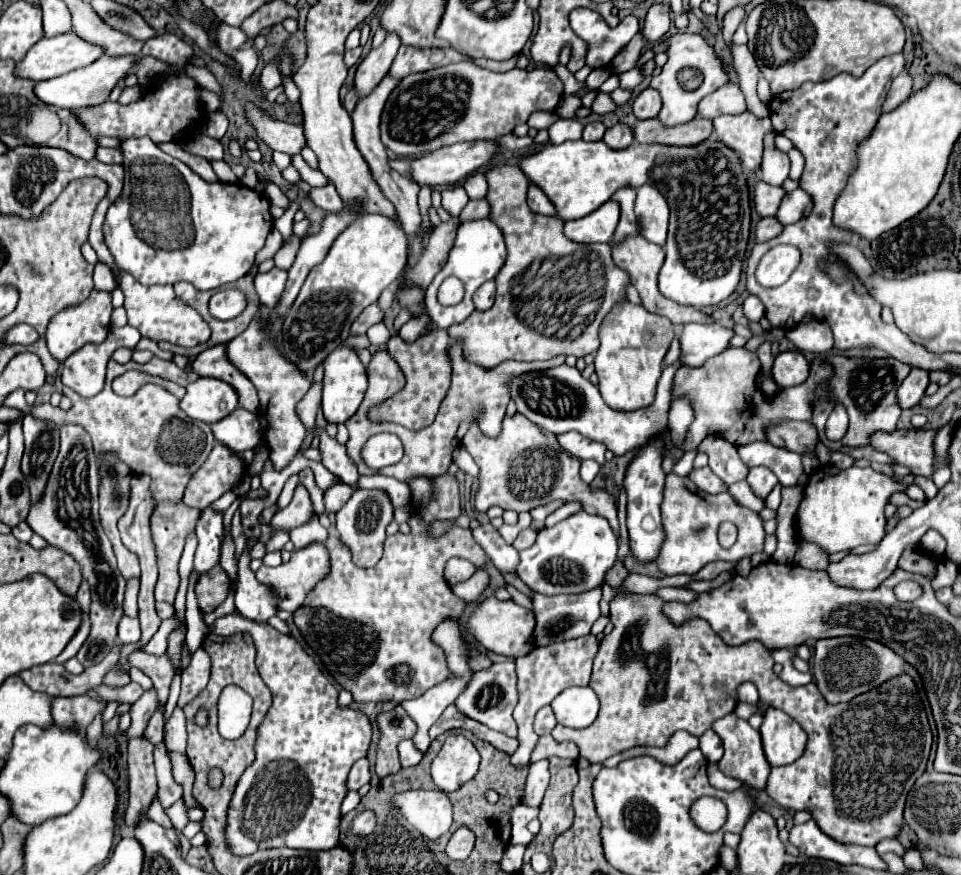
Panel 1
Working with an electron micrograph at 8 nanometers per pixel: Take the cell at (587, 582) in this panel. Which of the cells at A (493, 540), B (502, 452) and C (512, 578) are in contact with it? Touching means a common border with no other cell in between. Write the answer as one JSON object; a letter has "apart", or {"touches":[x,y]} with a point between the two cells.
{"A":{"touches":[517,561]},"B":{"touches":[606,518]},"C":{"touches":[524,581]}}

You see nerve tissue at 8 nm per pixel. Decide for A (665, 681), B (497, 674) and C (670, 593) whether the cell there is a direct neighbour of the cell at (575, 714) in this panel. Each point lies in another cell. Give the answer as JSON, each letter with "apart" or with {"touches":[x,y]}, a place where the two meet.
{"A":{"touches":[594,719]},"B":"apart","C":"apart"}

